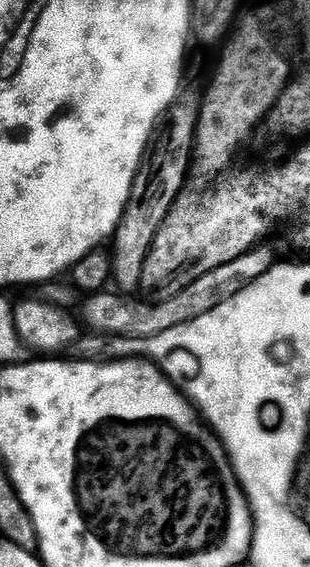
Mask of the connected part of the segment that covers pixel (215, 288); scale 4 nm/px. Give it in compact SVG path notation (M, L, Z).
M263 248L251 250L240 255L240 259L232 259L232 263L224 263L224 267L216 267L216 271L208 271L208 275L200 275L184 291L172 295L163 301L153 303L145 299L133 301L133 296L119 295L117 292L103 291L89 296L86 301L86 321L95 333L105 333L114 337L151 337L160 335L160 331L172 331L172 327L180 327L208 311L212 311L221 301L236 296L244 287L248 287L260 275L272 268L272 260Z

